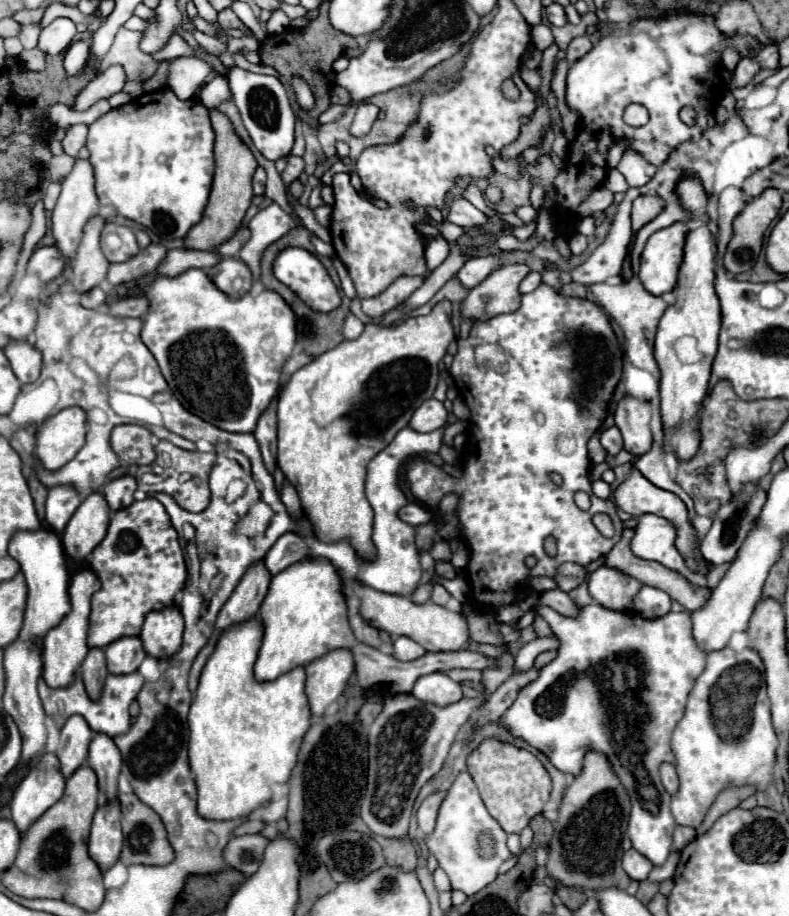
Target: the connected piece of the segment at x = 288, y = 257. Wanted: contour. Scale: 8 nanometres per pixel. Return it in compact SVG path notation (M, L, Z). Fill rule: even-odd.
M294 246L284 248L284 252L280 252L274 260L274 276L282 284L288 284L288 288L292 288L292 292L296 292L300 296L300 300L304 300L304 304L308 304L310 308L316 308L316 312L332 312L340 306L342 298L340 298L336 284L328 276L328 272L322 266L322 262L318 260L318 256L304 248L294 248Z

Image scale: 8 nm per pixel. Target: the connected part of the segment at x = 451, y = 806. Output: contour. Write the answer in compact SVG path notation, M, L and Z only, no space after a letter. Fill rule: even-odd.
M460 772L456 782L450 786L436 820L436 828L432 834L424 836L424 842L430 854L436 856L438 866L448 874L452 882L452 890L462 890L466 896L476 894L484 886L488 886L498 876L498 866L508 860L512 854L506 848L506 832L500 824L488 814L478 788L468 772ZM480 834L490 834L494 840L494 856L480 854Z

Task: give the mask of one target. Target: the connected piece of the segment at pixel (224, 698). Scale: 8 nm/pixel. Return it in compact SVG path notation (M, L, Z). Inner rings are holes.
M254 616L248 622L236 624L232 628L228 628L226 632L220 634L220 640L212 652L212 656L208 658L206 666L202 668L202 676L200 676L200 684L196 690L196 698L190 706L190 714L188 714L188 730L190 730L190 742L188 742L188 762L190 762L190 770L194 774L196 780L196 788L198 788L198 814L206 820L236 820L236 818L246 818L250 816L256 808L264 806L266 802L270 802L272 798L272 788L274 784L286 784L290 780L290 772L296 766L296 756L298 756L298 748L302 744L304 732L310 728L310 710L308 710L308 698L304 694L304 668L296 668L288 674L282 674L278 680L274 682L256 682L254 680L254 672L252 666L256 662L256 654L260 648L260 640L262 640L262 624L260 620Z

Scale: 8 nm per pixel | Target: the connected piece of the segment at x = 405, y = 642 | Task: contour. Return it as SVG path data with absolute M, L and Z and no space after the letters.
M400 636L400 638L396 638L396 642L394 642L394 652L392 652L392 656L396 656L396 658L402 660L402 662L416 660L416 658L420 658L420 656L424 656L424 654L426 654L426 650L420 648L420 644L416 644L414 640L410 640L408 636Z

